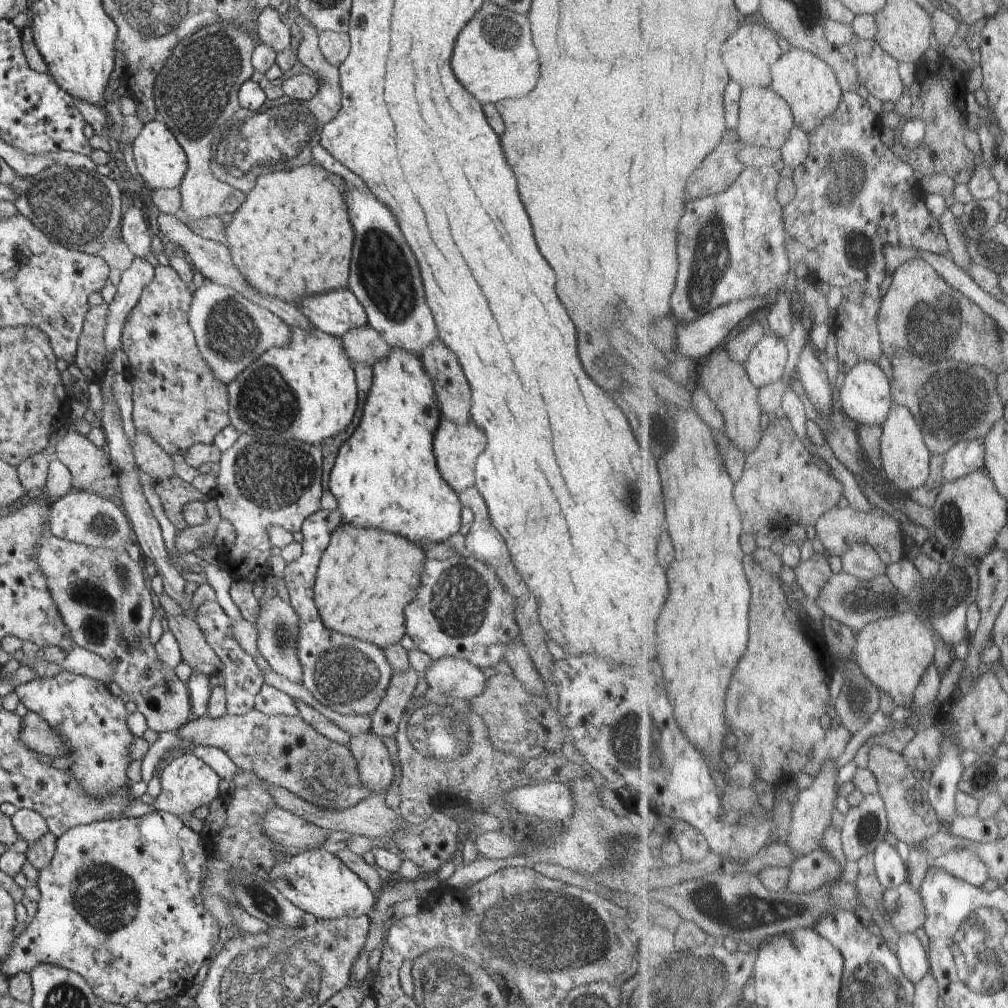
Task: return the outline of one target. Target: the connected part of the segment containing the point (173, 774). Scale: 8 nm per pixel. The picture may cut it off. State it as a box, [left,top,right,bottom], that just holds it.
[154,753,221,814]

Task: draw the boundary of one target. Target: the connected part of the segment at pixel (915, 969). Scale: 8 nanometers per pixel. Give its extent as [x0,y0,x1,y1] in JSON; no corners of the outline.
[898,933,933,983]

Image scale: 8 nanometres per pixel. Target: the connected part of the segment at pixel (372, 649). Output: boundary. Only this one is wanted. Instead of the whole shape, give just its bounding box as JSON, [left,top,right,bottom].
[282,509,394,716]

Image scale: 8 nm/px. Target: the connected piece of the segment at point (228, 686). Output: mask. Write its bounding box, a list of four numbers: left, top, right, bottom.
[195,601,264,715]

